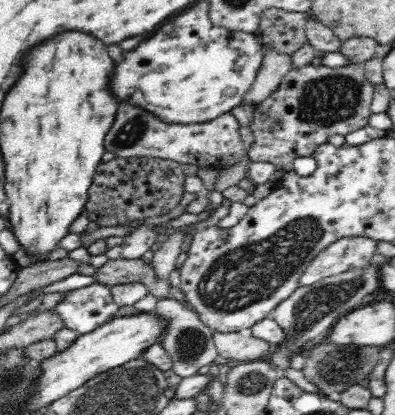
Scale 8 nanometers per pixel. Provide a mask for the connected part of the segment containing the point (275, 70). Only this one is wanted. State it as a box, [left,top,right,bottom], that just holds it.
[244,50,292,104]

